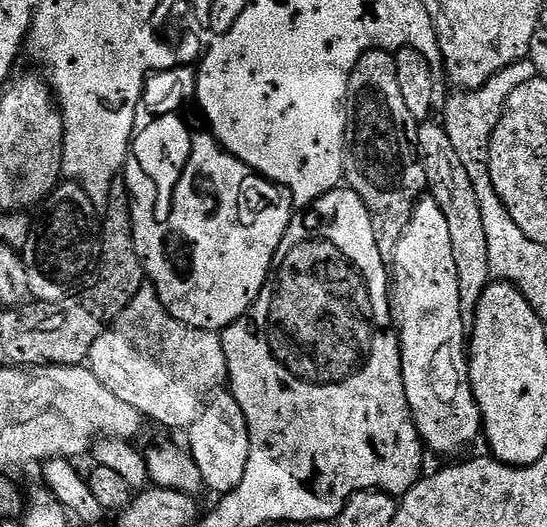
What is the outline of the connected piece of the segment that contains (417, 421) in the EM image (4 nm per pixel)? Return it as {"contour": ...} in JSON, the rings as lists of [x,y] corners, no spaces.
{"contour":[[[422,196],[417,199],[400,230],[401,235],[393,246],[393,262],[391,258],[391,318],[401,345],[401,380],[405,400],[422,443],[437,454],[453,454],[479,438],[483,427],[481,413],[469,388],[467,326],[461,323],[461,293],[451,236],[447,232],[447,216],[443,216],[436,197]]]}

